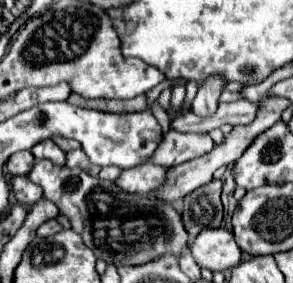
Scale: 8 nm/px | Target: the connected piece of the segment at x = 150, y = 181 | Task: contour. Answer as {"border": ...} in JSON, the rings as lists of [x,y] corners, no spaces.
{"border":[[[156,163],[142,165],[140,169],[128,169],[128,171],[122,171],[122,175],[116,179],[116,185],[124,191],[146,195],[164,185],[168,169],[170,167],[156,165]]]}

